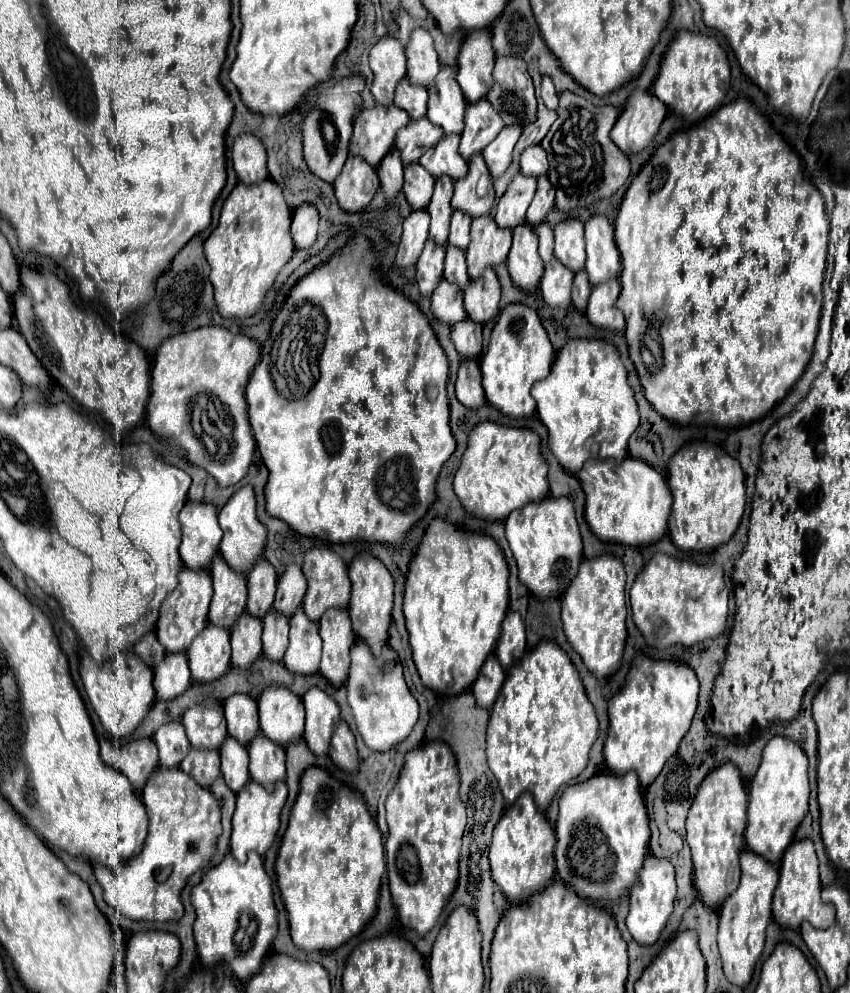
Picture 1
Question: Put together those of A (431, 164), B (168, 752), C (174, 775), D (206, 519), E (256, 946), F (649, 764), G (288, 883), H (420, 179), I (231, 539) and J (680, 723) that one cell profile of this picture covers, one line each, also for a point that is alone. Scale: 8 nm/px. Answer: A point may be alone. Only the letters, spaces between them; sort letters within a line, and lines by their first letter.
A
B
C
D
E
F J
G
H
I

